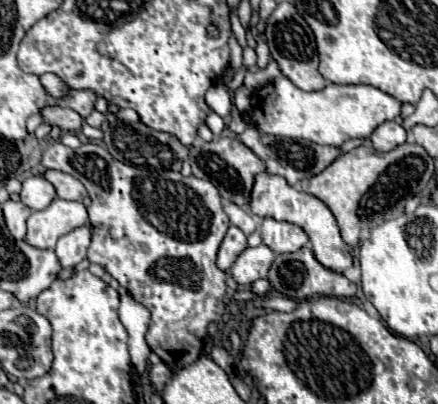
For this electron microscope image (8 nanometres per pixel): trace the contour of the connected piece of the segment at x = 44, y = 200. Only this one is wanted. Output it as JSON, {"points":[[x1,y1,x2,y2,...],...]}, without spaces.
{"points":[[32,176,22,182,20,198,32,210,44,210,56,198,56,190,44,176]]}

